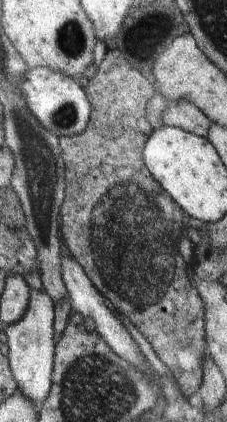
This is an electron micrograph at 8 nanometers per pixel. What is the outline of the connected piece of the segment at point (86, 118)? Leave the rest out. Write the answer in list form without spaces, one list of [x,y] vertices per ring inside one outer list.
[[[49,67],[30,69],[22,82],[22,92],[26,103],[36,118],[52,130],[59,138],[62,136],[78,136],[88,128],[93,110],[85,86],[72,76]]]

